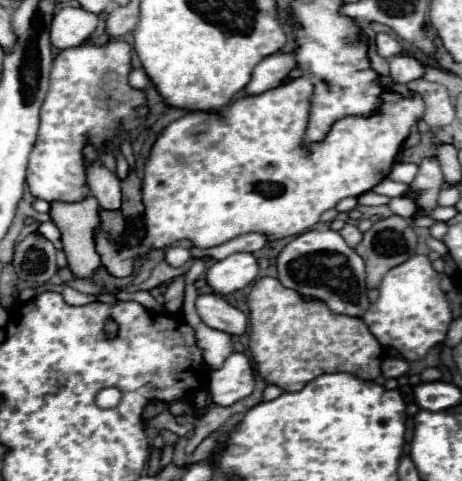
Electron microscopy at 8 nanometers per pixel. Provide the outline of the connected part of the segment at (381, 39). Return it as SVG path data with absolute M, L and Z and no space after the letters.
M379 33L375 37L375 45L377 45L377 53L381 57L395 57L403 51L403 45L395 37L391 37L389 33Z

